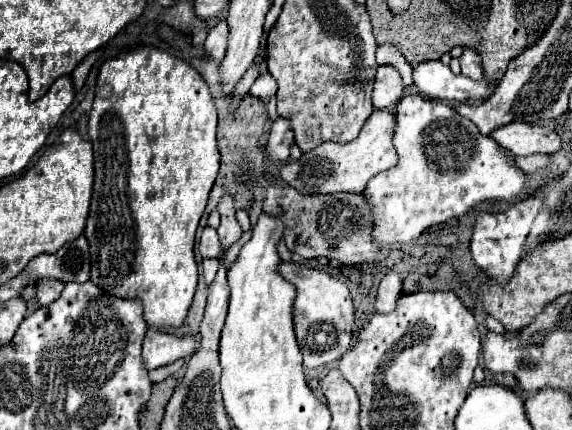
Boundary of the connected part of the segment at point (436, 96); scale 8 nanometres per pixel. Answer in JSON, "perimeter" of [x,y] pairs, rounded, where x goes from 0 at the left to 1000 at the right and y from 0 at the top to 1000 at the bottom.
{"perimeter":[[[748,140],[738,149],[720,153],[724,200],[727,214],[755,228],[755,233],[790,233],[790,237],[822,237],[822,233],[846,233],[853,223],[853,191],[825,191],[815,177],[794,177],[787,153],[776,153],[769,140]]]}

